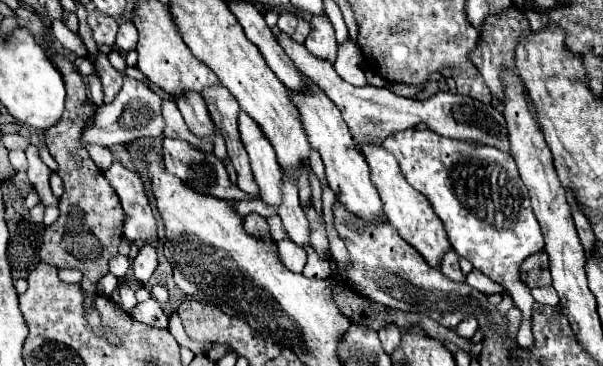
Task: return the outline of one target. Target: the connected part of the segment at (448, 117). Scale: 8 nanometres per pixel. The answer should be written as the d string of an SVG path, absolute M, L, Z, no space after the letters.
M277 26L271 28L273 36L285 50L285 54L293 60L293 64L311 80L315 82L331 100L333 104L341 110L343 120L349 126L349 132L355 140L357 150L361 152L361 144L373 144L379 146L385 136L393 132L401 132L405 128L415 128L419 122L425 122L433 132L445 136L445 138L457 138L457 140L471 140L471 142L481 142L487 146L495 146L503 152L509 152L509 138L507 138L507 124L501 112L497 112L491 104L485 106L475 98L469 96L459 96L459 94L449 94L449 92L439 92L431 96L429 100L411 100L393 94L389 88L375 88L375 86L351 86L347 84L333 68L331 62L323 58L315 58L309 54L309 50L303 44L297 44L293 38L289 38L285 32L281 32Z

